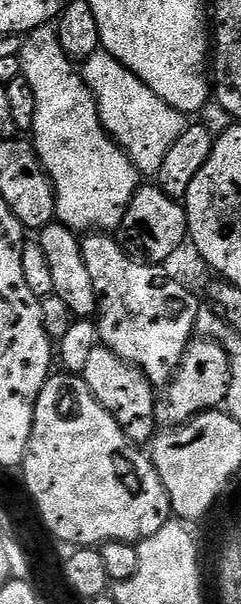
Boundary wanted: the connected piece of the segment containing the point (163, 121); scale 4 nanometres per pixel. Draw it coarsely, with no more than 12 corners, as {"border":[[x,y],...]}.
{"border":[[104,51],[79,72],[103,127],[155,175],[187,124]]}

